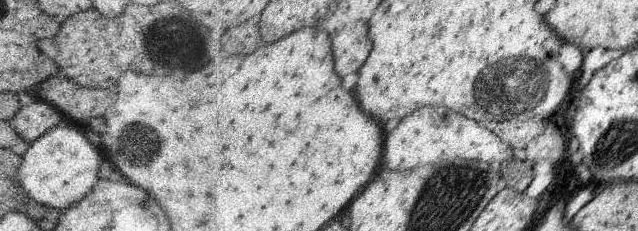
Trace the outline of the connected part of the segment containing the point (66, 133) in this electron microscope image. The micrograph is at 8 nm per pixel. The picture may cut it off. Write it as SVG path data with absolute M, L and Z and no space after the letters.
M63 123L30 144L30 149L23 156L17 177L33 201L66 211L92 191L99 181L98 172L103 161L100 150L94 147L82 132Z

